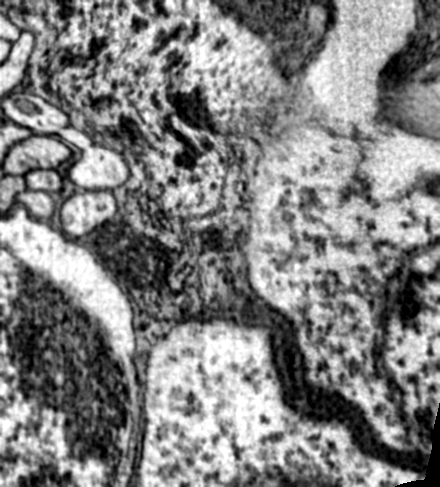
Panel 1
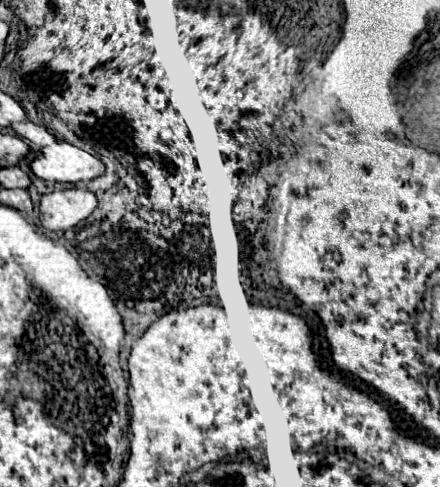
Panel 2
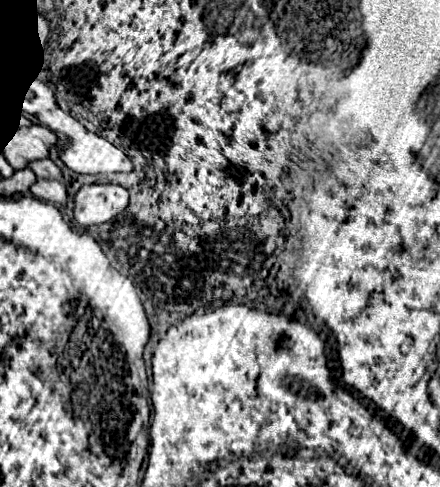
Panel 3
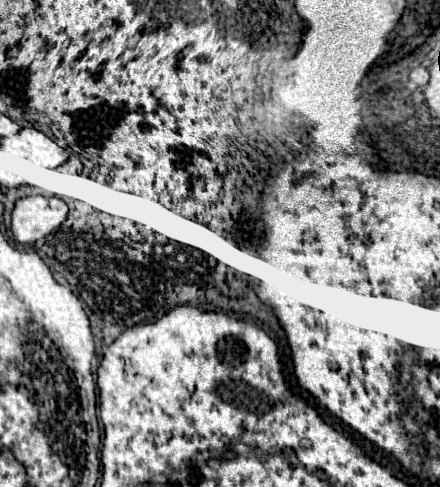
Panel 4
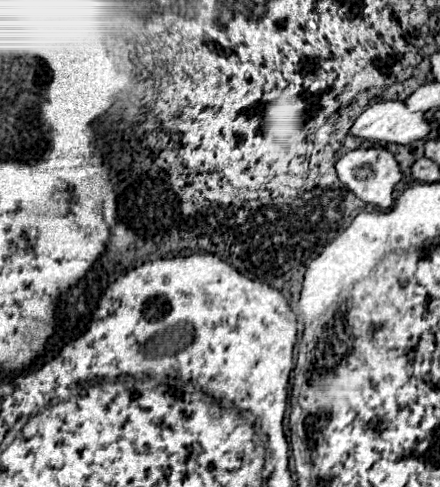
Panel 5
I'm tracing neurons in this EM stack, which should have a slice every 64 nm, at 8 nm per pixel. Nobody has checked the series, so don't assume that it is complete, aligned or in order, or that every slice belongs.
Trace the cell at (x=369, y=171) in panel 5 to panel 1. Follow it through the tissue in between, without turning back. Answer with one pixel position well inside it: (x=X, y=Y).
(x=82, y=212)

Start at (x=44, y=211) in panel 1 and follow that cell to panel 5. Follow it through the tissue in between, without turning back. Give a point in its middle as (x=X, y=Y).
(x=425, y=171)

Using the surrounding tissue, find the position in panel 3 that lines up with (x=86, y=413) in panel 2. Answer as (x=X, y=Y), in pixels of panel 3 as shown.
(x=111, y=413)

